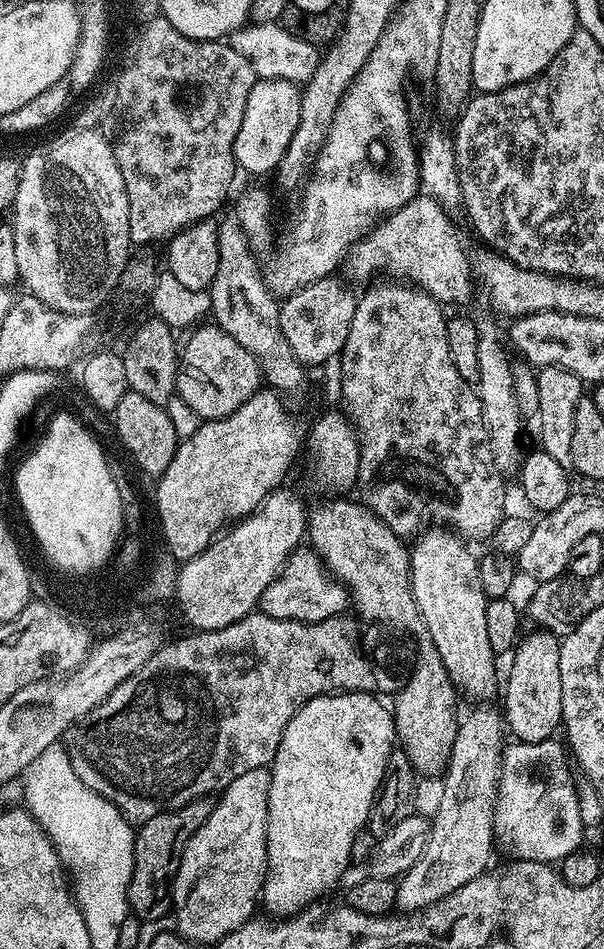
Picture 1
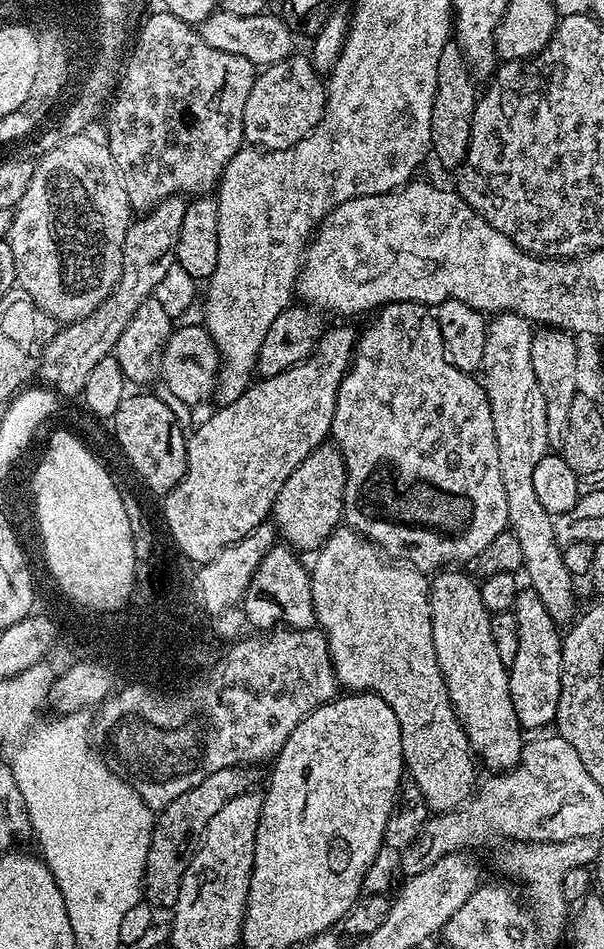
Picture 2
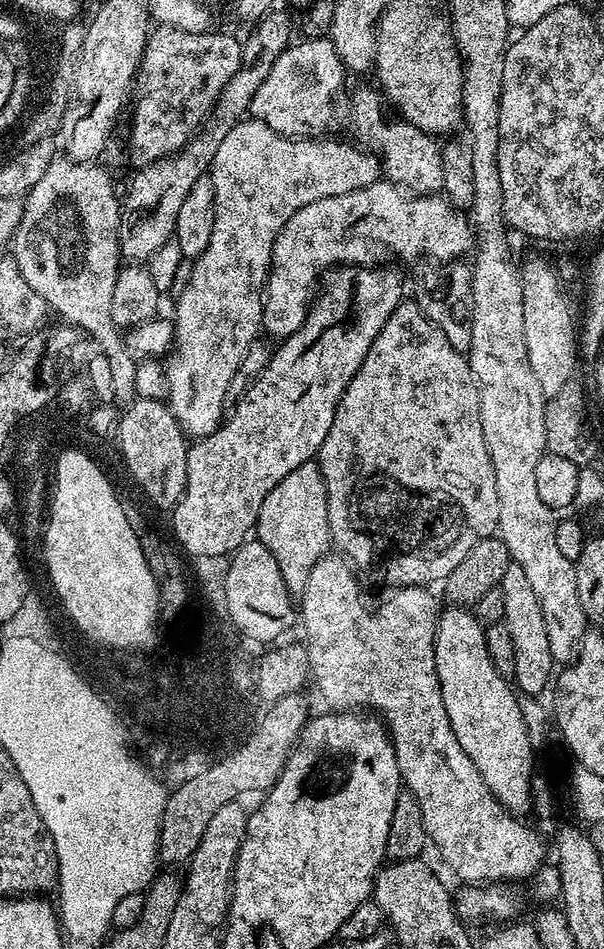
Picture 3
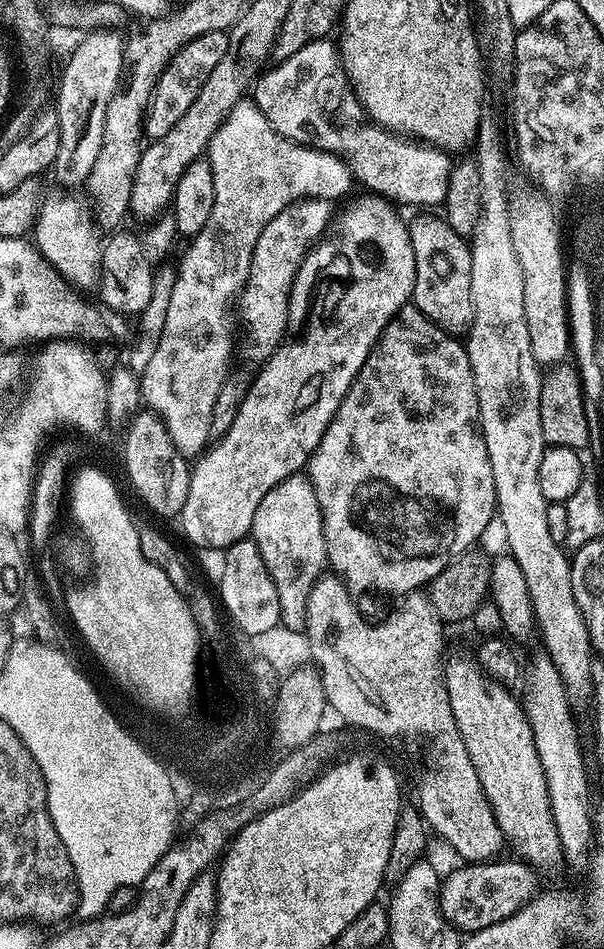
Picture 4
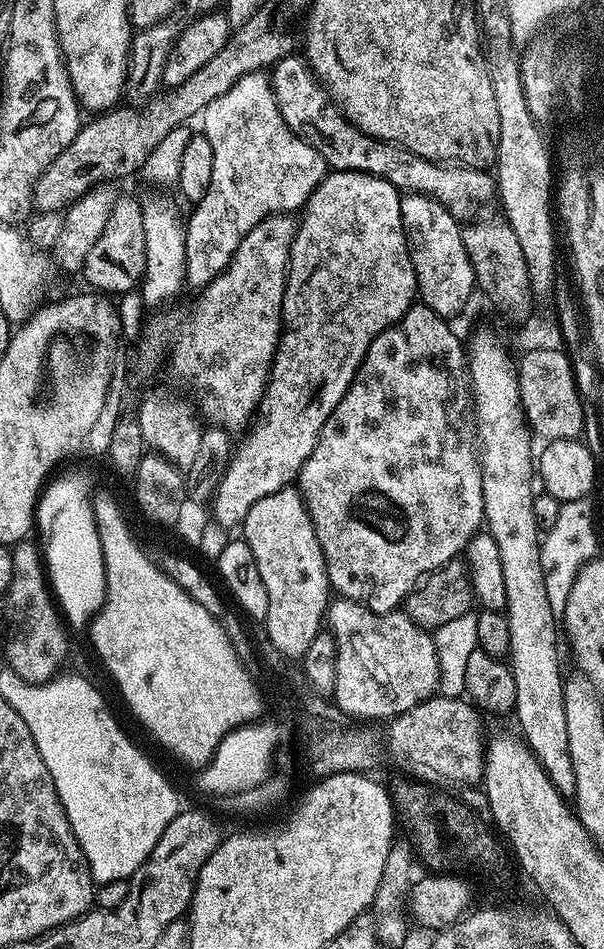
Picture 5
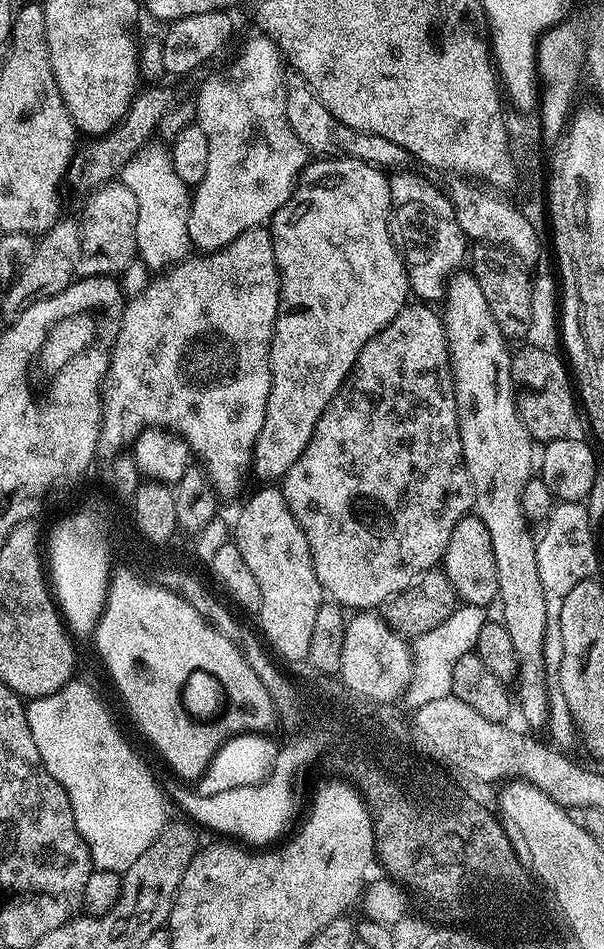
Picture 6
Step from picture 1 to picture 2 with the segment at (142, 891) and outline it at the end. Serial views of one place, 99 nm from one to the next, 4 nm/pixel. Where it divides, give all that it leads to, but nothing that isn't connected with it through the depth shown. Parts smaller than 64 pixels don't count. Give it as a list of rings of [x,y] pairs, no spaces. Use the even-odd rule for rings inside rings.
[[[252,766],[218,770],[217,773],[210,774],[210,778],[198,782],[194,790],[186,794],[178,794],[174,802],[159,809],[152,825],[152,837],[146,854],[144,871],[143,899],[151,904],[153,909],[175,909],[182,878],[186,874],[188,863],[192,861],[192,853],[196,851],[196,845],[204,835],[210,818],[214,818],[214,814],[218,814],[218,810],[222,810],[222,806],[226,806],[230,798],[243,792],[253,791],[257,787],[256,771],[257,769]]]

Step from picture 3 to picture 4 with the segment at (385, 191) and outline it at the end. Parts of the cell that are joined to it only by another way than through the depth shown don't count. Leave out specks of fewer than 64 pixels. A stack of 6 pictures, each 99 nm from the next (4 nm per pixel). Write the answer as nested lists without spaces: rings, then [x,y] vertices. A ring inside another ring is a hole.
[[[322,199],[298,200],[286,206],[282,214],[275,216],[258,234],[258,242],[252,251],[250,274],[244,287],[238,293],[240,300],[240,320],[248,331],[248,336],[256,345],[252,356],[259,362],[266,362],[276,352],[276,347],[284,343],[288,330],[288,295],[294,278],[313,243],[329,231],[330,217],[334,208]]]

